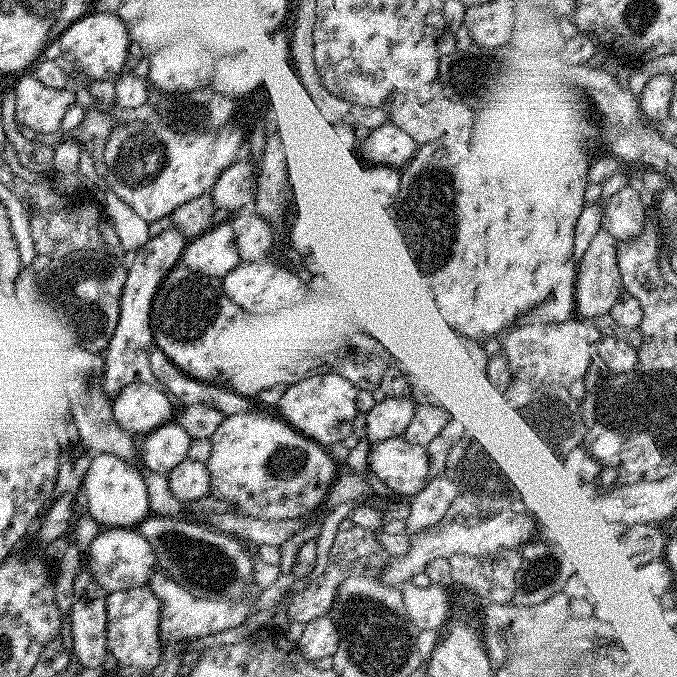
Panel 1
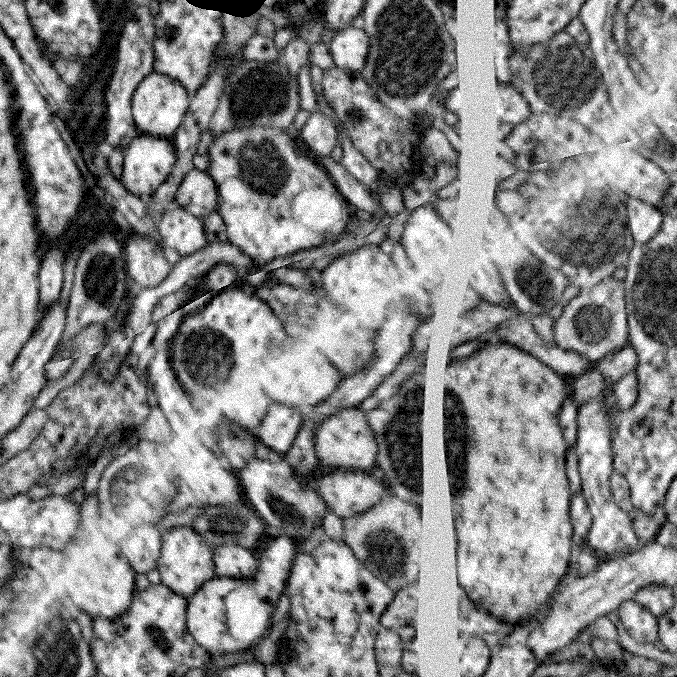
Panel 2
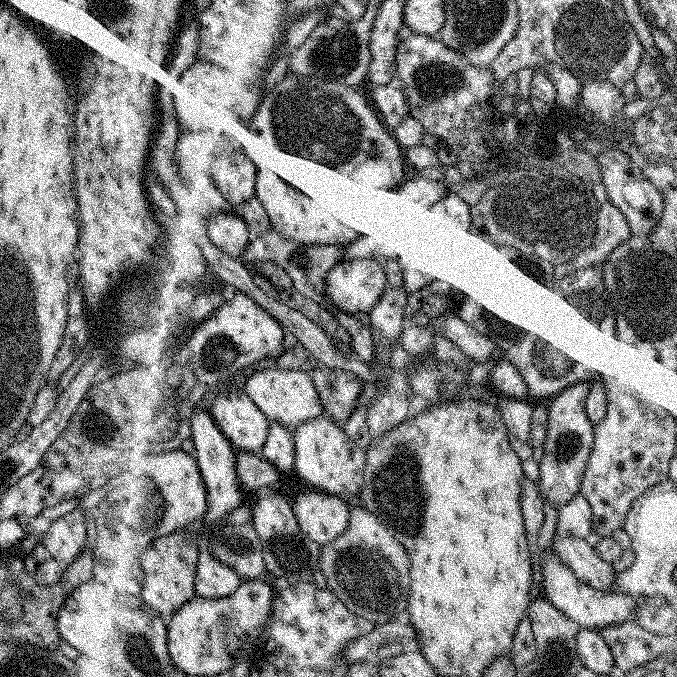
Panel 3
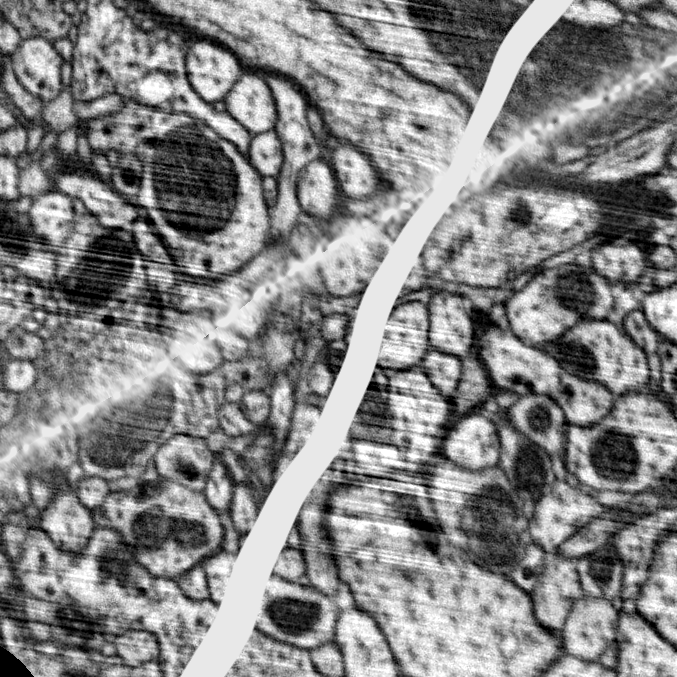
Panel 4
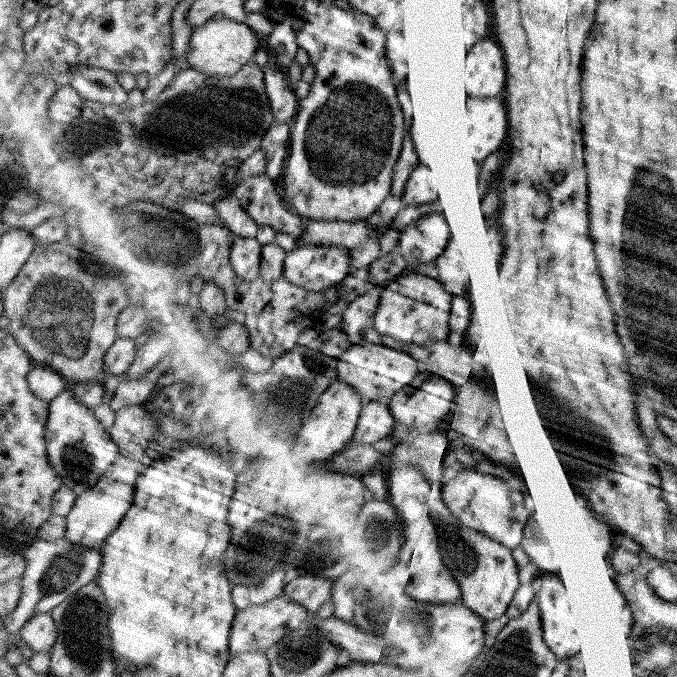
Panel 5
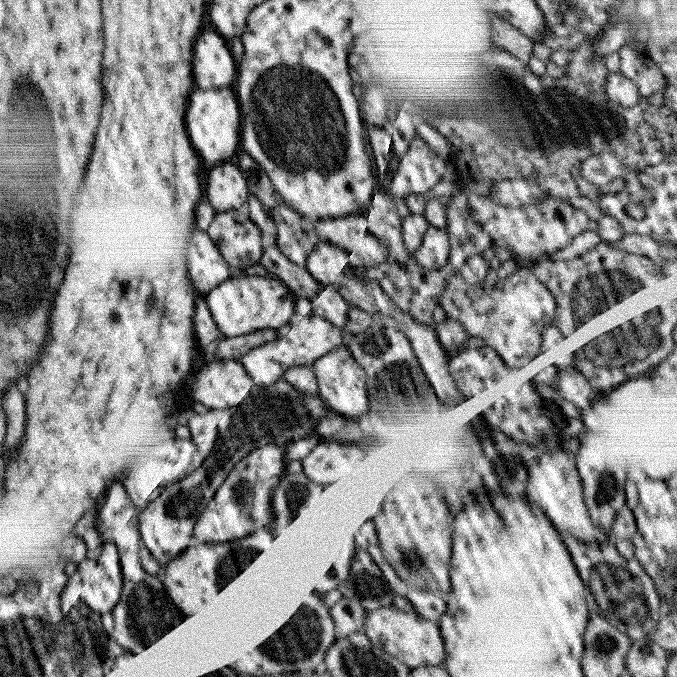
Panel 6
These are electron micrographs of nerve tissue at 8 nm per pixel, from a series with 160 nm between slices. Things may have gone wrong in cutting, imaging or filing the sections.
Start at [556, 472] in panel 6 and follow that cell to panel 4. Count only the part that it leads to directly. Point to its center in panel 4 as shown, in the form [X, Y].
[369, 669]

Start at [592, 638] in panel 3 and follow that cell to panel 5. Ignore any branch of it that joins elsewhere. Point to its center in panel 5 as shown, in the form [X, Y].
[40, 633]

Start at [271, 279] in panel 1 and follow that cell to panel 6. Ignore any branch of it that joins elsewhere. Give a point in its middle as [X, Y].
[298, 342]

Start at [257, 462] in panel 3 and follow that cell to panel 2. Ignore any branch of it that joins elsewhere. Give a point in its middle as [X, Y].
[237, 445]

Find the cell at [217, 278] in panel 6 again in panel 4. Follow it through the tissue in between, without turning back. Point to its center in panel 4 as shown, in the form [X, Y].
[354, 171]

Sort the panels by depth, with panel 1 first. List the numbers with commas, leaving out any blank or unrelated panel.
1, 2, 3, 4, 5, 6

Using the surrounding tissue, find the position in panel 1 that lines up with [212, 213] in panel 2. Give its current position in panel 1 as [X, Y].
[200, 463]

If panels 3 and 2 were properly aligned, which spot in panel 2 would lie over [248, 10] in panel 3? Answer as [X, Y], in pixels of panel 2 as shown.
[199, 17]

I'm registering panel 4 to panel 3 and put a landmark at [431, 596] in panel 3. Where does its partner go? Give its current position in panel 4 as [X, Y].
[472, 583]

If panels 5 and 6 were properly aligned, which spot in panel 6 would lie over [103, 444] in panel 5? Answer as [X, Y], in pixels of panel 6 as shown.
[567, 456]

